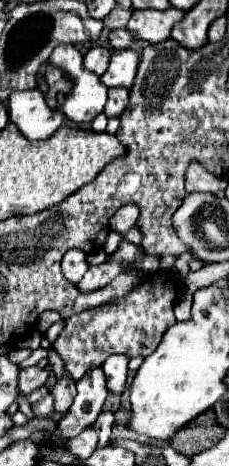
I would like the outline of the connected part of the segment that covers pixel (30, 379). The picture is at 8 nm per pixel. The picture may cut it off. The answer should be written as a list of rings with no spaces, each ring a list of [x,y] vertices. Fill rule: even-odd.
[[[31,366],[31,368],[23,368],[19,372],[19,390],[23,396],[29,396],[35,388],[43,386],[47,382],[47,372],[41,370],[39,366]]]

